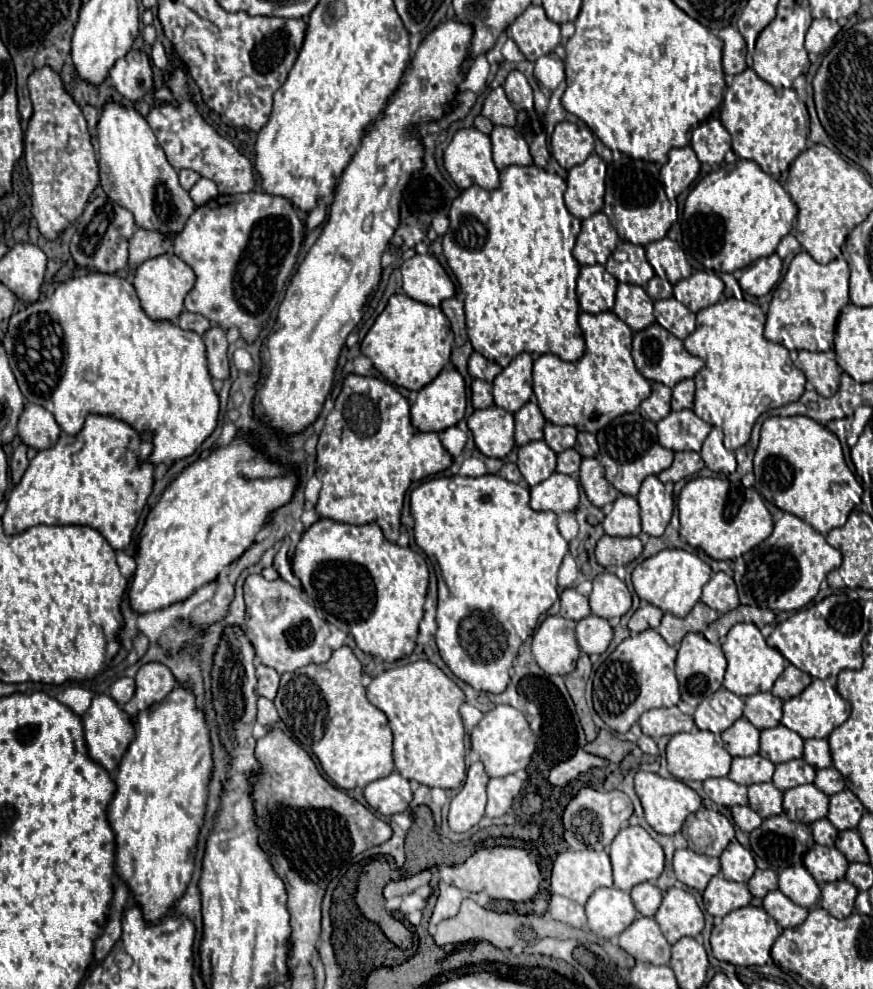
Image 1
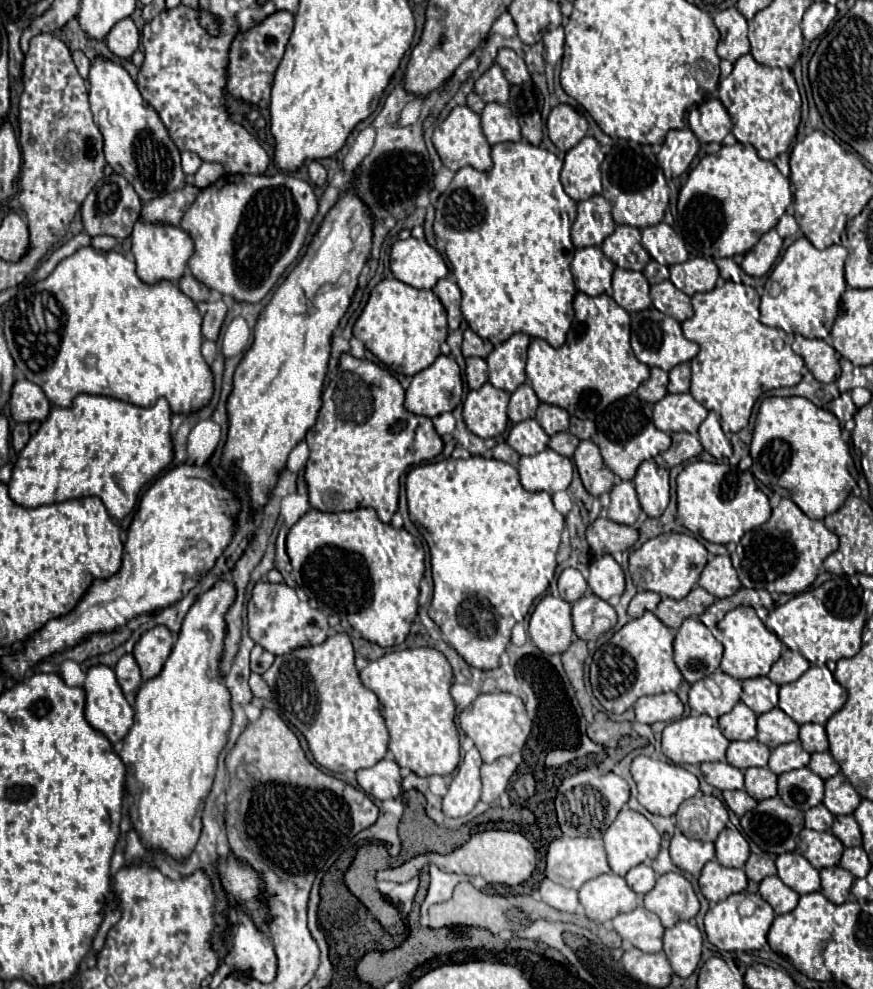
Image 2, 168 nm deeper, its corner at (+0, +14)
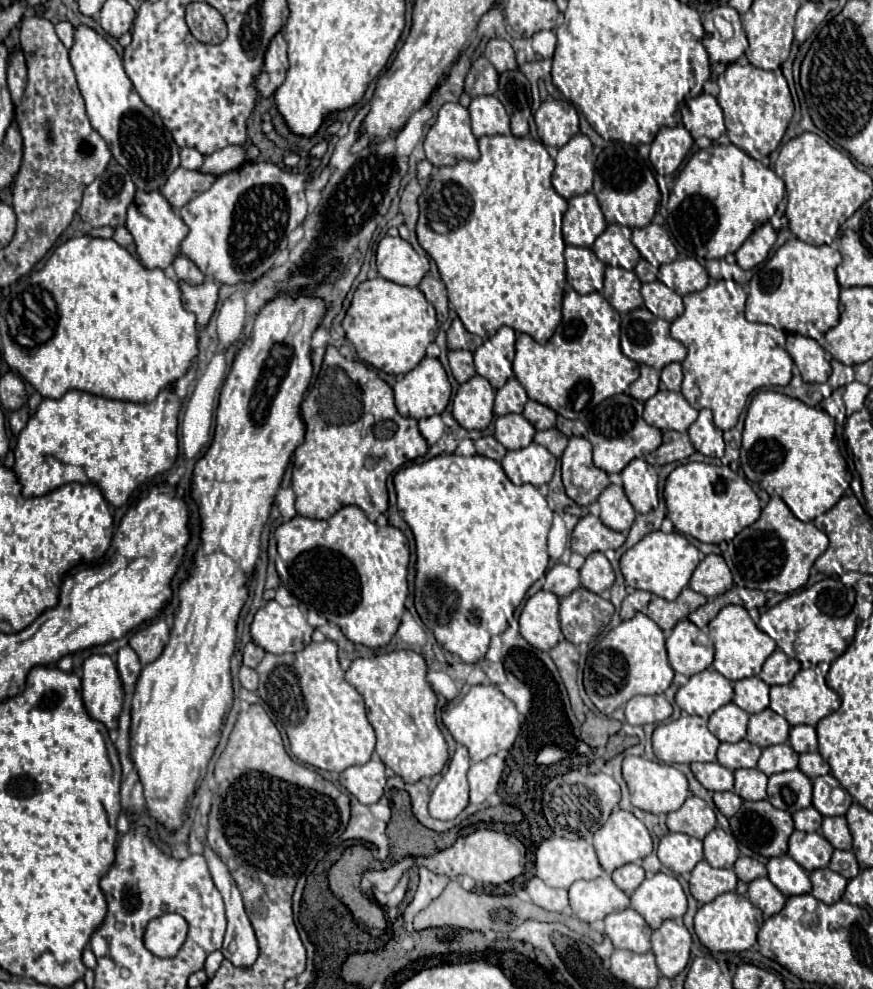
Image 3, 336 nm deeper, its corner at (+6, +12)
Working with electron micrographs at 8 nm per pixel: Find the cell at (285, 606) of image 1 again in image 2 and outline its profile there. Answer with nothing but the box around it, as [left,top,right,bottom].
[247,580,329,656]

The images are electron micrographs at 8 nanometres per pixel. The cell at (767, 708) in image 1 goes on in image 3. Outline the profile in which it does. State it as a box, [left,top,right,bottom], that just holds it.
[733,676,769,714]

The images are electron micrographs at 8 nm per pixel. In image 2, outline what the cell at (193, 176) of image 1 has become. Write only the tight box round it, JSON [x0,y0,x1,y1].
[181,152,203,178]

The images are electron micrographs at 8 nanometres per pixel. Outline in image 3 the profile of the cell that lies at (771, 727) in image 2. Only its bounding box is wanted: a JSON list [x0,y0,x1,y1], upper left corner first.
[747,708,789,748]

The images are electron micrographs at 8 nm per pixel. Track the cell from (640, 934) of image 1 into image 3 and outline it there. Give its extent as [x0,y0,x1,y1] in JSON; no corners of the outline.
[605,908,651,952]

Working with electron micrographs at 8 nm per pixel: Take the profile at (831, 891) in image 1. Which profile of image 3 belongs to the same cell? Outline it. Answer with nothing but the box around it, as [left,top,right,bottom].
[811,868,847,904]

